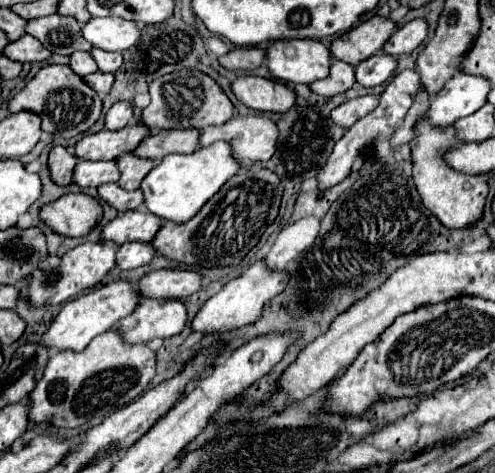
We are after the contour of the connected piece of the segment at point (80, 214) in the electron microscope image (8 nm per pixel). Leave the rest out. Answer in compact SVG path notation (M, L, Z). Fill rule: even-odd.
M66 194L42 206L40 218L62 236L86 236L102 220L102 206L88 194Z

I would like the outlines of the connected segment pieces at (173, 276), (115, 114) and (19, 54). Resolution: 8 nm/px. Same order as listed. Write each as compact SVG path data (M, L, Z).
M162 268L146 274L138 288L144 298L188 298L202 290L202 274L186 268Z
M116 102L106 114L106 126L104 128L106 130L120 130L132 120L132 114L134 114L132 102Z
M24 34L20 40L16 42L10 42L4 50L4 54L10 58L10 60L16 60L16 62L40 62L40 60L46 60L52 56L50 50L46 50L34 36L30 34Z

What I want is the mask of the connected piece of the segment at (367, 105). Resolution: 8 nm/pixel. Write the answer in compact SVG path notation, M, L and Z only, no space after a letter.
M360 96L354 100L348 100L344 104L340 104L338 108L332 110L332 120L340 126L350 128L358 118L370 114L374 108L378 106L378 98L376 96Z

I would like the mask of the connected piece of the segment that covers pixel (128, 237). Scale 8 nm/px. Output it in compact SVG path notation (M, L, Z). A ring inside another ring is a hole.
M128 210L118 214L112 222L108 222L102 230L104 240L112 240L116 244L124 242L150 242L162 226L162 218L150 214L148 210Z

